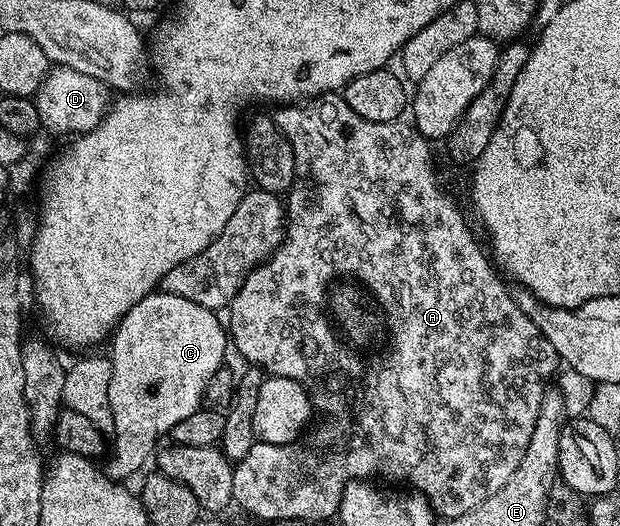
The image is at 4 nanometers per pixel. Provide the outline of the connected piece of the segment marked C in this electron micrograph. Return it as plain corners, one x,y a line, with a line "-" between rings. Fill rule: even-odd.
157,290
137,302
133,309
126,312
115,329
111,343
113,352
109,357
112,362
111,381
109,381
109,404
113,413
113,454
104,473
115,482
141,469
150,454
154,453
157,443
170,435
176,424
202,407
208,384
224,365
225,352
229,350
229,336
226,327
219,322
212,309
192,302
177,294

